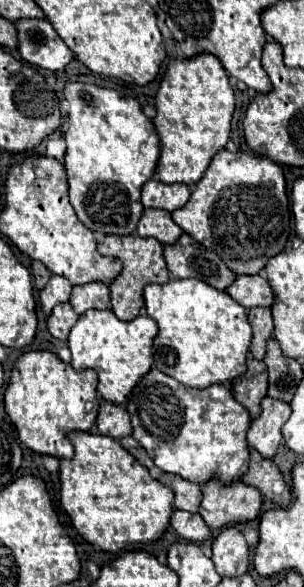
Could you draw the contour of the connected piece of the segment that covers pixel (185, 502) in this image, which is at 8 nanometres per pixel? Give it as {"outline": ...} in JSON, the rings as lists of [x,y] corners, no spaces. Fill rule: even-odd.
{"outline":[[[159,473],[157,477],[163,485],[171,487],[175,493],[175,507],[183,509],[183,511],[191,511],[197,513],[199,509],[199,501],[201,501],[201,485],[195,485],[179,475],[171,475],[171,473]]]}

